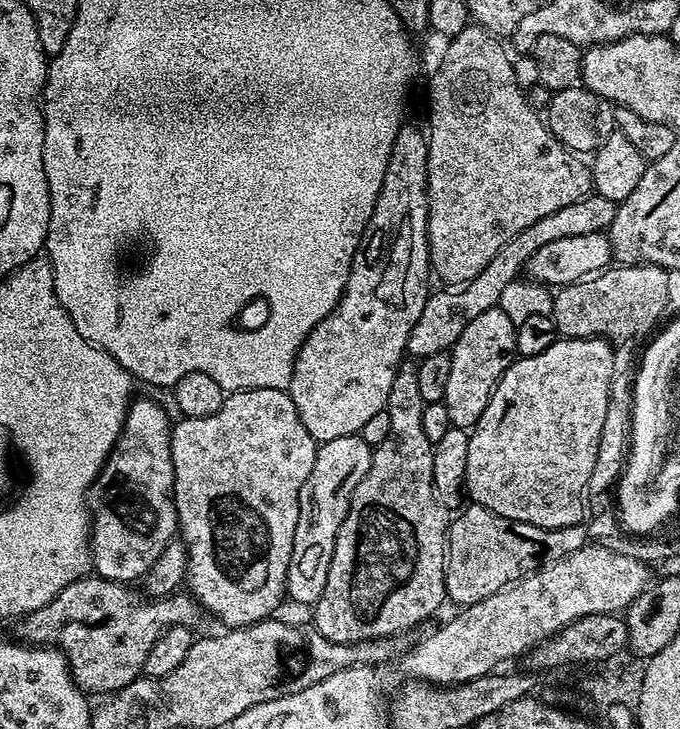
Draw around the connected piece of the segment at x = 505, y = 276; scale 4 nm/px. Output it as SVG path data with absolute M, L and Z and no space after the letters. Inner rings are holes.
M589 194L570 206L562 206L562 210L554 210L554 214L538 218L538 222L526 226L517 236L510 238L510 242L506 242L506 246L502 246L502 250L494 254L486 270L482 270L482 274L478 274L478 278L474 278L469 284L444 290L448 292L433 291L426 306L422 306L422 314L418 314L418 322L414 322L414 330L410 330L407 355L423 358L430 354L448 352L452 344L458 342L458 334L462 334L462 330L466 330L466 326L470 326L470 322L474 322L478 314L499 305L502 290L506 290L510 281L517 279L525 271L528 259L538 254L538 250L546 246L546 242L558 242L558 238L574 238L595 232L607 233L616 217L617 207L617 201L595 194Z

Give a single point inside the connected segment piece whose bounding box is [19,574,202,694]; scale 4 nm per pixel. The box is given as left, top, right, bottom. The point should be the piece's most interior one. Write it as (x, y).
(106, 632)

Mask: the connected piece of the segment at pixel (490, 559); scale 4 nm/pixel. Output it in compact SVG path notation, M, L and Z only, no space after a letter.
M469 503L467 507L455 513L454 519L448 525L446 541L444 591L447 599L458 606L476 604L482 598L490 598L490 594L498 591L496 587L496 520L492 520L492 512L480 504Z

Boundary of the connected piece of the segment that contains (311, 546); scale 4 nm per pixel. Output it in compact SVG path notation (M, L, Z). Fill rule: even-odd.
M359 434L325 440L317 447L314 470L310 470L310 478L302 482L300 491L298 526L294 526L294 550L290 550L288 567L286 596L289 601L292 599L296 604L315 606L318 598L322 598L322 590L326 590L326 574L330 574L330 562L334 558L338 530L350 511L358 482L362 482L362 478L366 478L366 470L370 470L372 450L373 445L367 444Z

